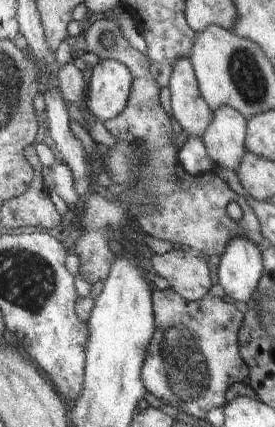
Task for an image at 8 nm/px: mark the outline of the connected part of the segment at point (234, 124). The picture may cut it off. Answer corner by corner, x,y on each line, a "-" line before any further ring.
230,105
214,110
210,126
201,134
214,165
235,170
246,150
247,119

